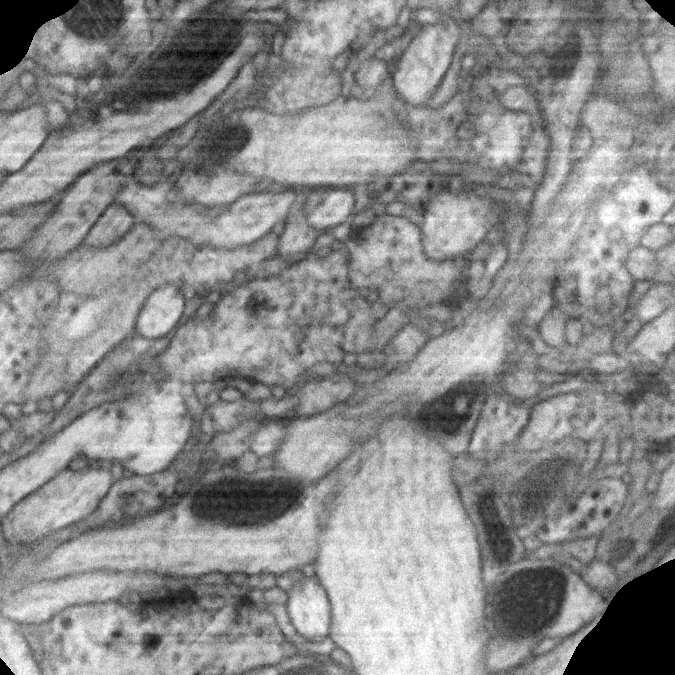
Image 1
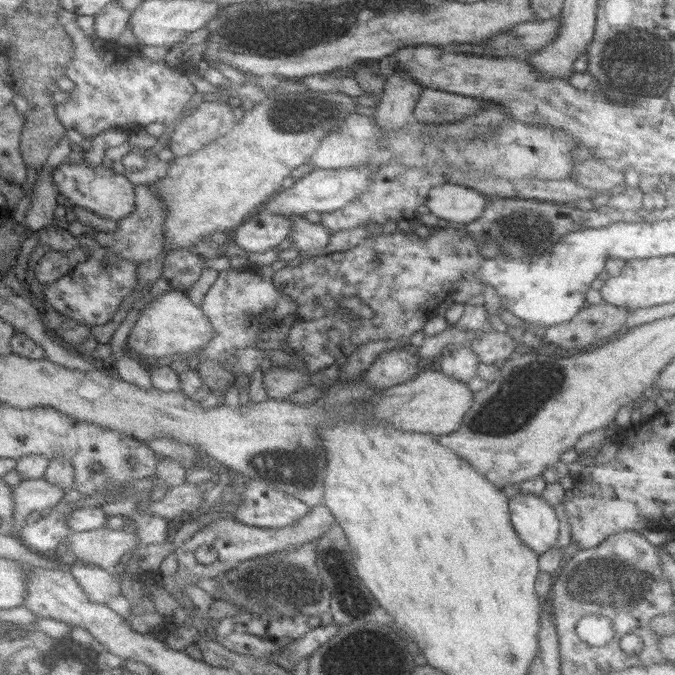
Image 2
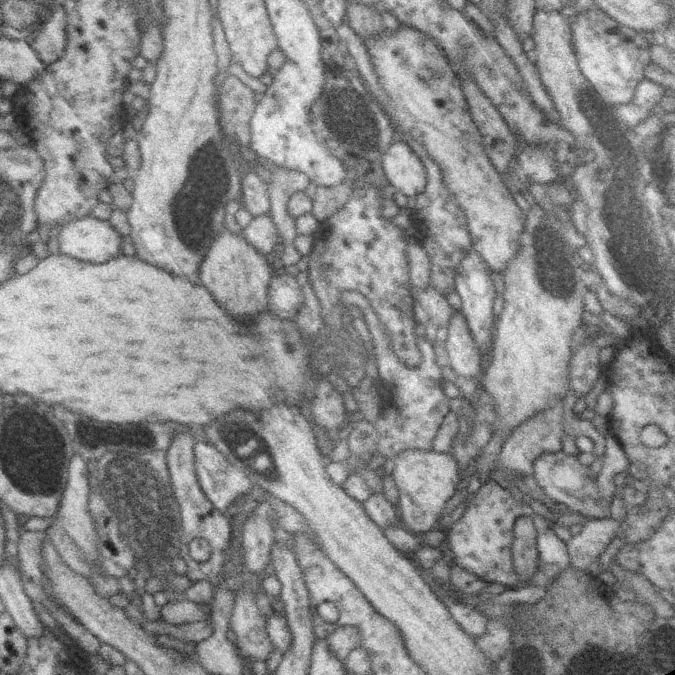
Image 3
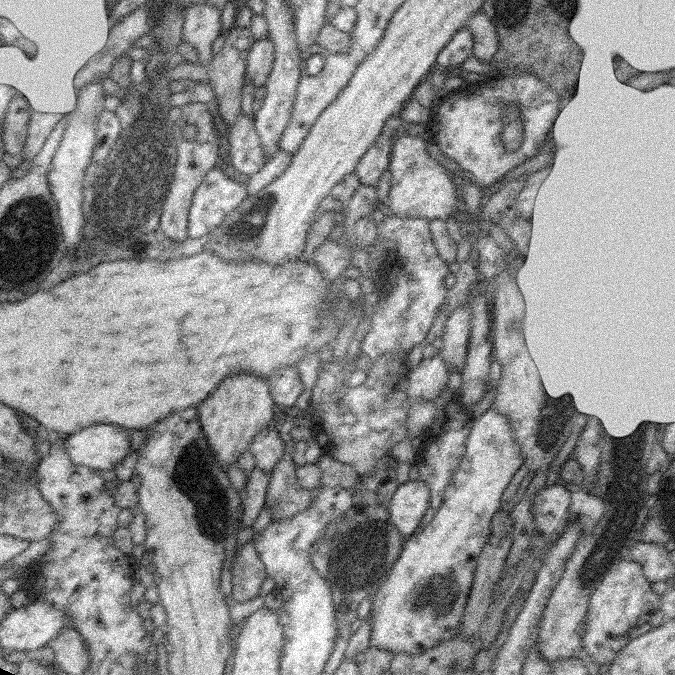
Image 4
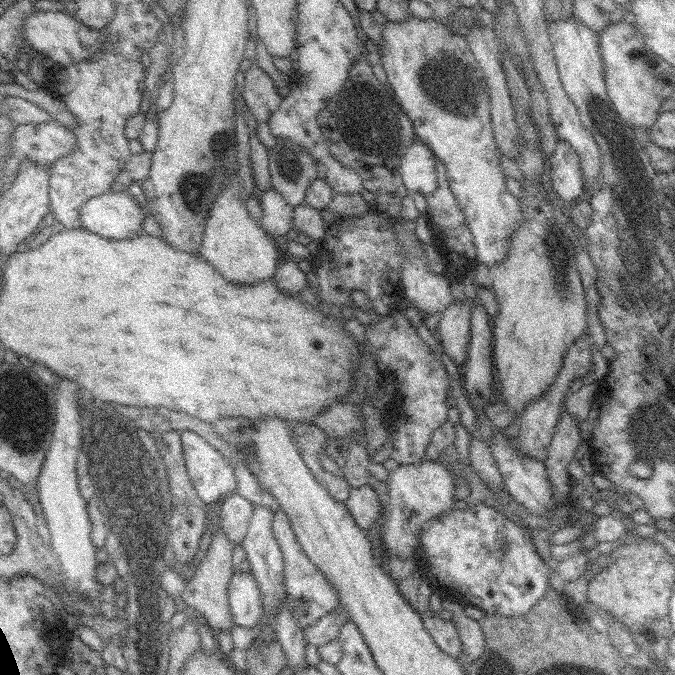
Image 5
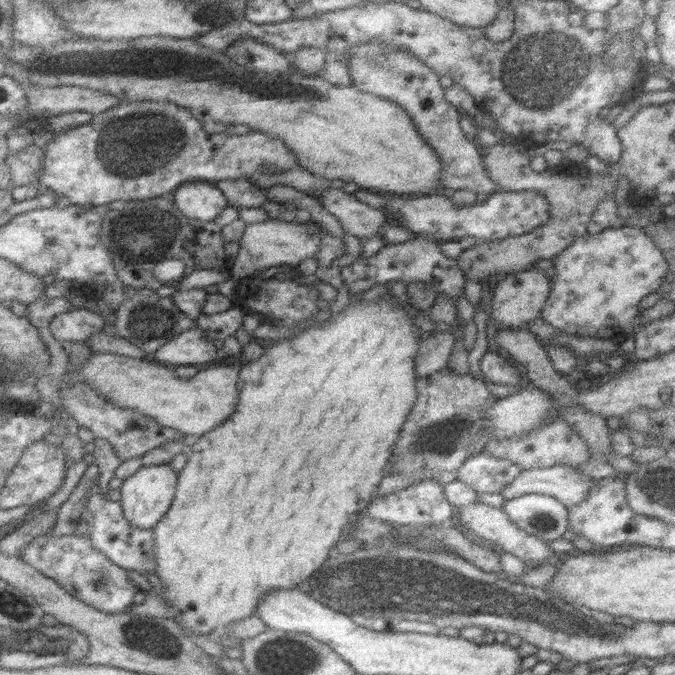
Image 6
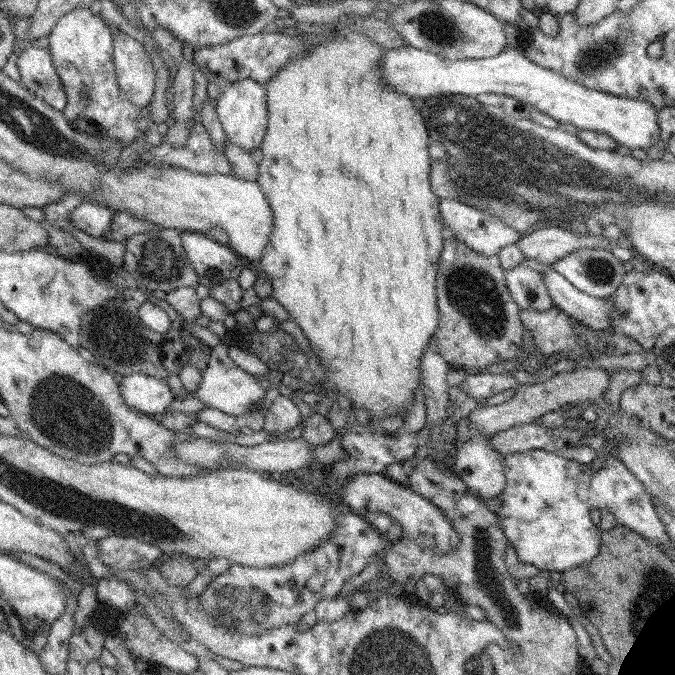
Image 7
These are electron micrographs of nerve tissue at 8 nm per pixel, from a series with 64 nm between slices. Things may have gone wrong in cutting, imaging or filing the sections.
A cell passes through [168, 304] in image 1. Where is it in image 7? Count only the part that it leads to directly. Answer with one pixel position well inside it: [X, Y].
[150, 396]

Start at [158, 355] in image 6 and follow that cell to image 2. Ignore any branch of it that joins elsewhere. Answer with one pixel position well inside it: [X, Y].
[460, 365]

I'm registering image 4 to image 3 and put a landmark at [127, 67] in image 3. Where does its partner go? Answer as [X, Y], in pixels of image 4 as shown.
[139, 617]

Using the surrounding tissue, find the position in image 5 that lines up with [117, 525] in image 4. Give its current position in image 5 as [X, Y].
[128, 138]

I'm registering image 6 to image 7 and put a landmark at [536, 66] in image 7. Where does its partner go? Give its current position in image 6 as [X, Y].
[386, 671]

